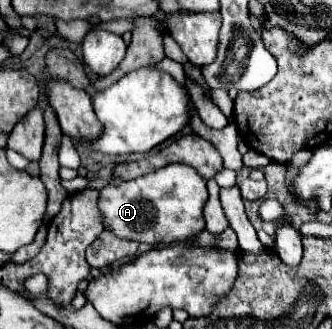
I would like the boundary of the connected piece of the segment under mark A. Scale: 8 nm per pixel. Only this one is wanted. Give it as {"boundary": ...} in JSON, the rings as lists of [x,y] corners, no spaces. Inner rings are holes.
{"boundary":[[[169,164],[159,172],[151,172],[151,176],[141,176],[139,180],[119,186],[105,186],[99,194],[99,210],[103,212],[105,228],[129,240],[159,246],[161,242],[171,244],[189,240],[205,228],[203,204],[207,202],[207,186],[193,168],[183,164]]]}

